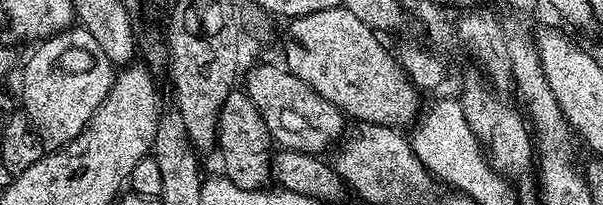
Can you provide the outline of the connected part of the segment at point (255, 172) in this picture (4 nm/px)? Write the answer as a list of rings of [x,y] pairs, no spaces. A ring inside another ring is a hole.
[[[245,91],[228,94],[218,115],[217,151],[222,151],[222,168],[225,179],[241,188],[266,188],[271,183],[272,135],[260,110],[248,98]]]

